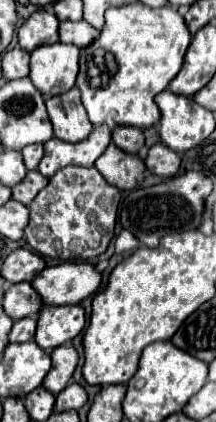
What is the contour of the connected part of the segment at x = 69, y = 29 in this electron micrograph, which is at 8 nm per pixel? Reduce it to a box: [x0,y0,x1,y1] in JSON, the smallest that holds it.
[59,20,99,48]

